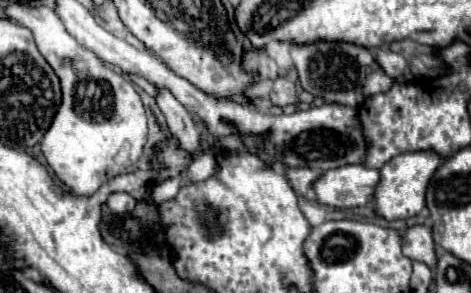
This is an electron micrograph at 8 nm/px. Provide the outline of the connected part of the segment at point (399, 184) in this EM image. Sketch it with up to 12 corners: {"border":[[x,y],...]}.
{"border":[[406,152],[380,168],[374,212],[416,216],[442,158]]}

